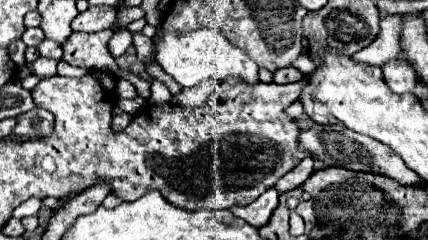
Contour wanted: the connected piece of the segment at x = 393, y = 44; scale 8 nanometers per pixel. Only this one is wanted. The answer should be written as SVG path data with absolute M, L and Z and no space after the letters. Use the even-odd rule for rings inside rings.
M384 16L380 20L380 32L376 42L368 44L368 48L362 48L358 54L352 58L356 62L372 64L372 66L382 66L384 62L396 58L400 54L400 36L404 28L404 18L402 16Z

